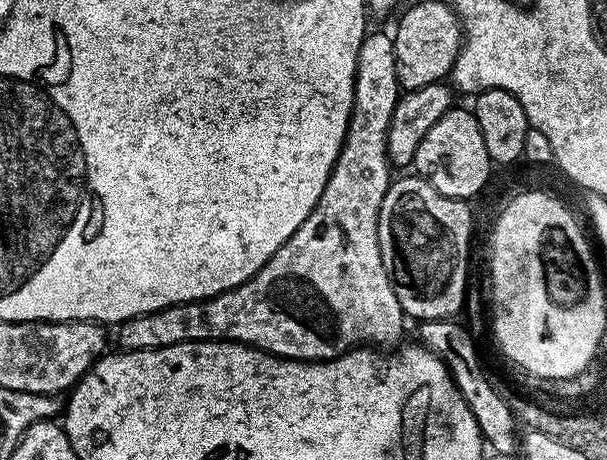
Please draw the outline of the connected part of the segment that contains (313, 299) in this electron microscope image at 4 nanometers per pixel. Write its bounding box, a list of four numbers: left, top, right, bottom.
[116,31,407,360]

